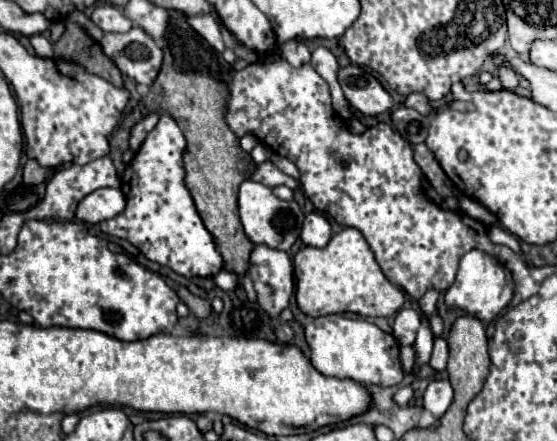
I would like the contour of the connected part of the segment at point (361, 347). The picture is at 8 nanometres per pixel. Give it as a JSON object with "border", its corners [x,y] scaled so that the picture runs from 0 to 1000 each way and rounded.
{"border":[[[616,712],[576,717],[548,739],[548,766],[558,789],[562,830],[583,853],[627,857],[655,875],[709,875],[727,857],[713,771],[706,766],[706,757],[688,753],[666,730],[645,721],[634,726]]]}

